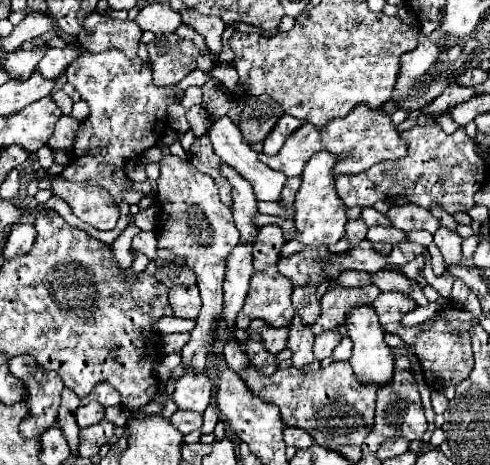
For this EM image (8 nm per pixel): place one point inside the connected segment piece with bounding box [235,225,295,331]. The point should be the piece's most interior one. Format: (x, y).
(269, 298)

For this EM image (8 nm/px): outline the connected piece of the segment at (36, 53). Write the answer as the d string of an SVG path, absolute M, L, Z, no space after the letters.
M43 47L43 49L31 49L31 51L17 49L13 53L7 53L7 57L5 57L5 69L11 73L11 79L19 79L19 81L29 79L29 75L37 69L37 63L45 55L45 51L47 51L47 47Z

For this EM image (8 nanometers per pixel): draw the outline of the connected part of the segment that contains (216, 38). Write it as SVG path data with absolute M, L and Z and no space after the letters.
M193 9L181 11L181 17L183 17L183 23L191 25L195 31L199 31L205 37L205 43L213 53L221 51L221 35L223 35L225 23L219 17L201 15L199 11L193 11Z

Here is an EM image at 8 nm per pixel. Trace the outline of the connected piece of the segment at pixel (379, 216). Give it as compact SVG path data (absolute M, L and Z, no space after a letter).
M365 207L361 217L363 217L363 221L367 223L367 227L371 227L371 225L383 225L383 227L391 227L391 223L389 223L387 215L383 215L383 213L375 211L373 207Z

